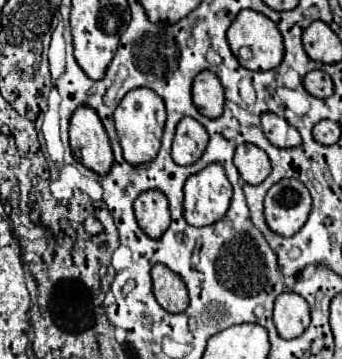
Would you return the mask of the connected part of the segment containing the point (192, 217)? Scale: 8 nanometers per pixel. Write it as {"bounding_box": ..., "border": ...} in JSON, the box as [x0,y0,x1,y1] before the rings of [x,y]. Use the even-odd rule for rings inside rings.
{"bounding_box":[184,164,232,226],"border":[[[208,164],[184,182],[184,218],[192,226],[208,226],[230,208],[232,186],[222,164]]]}

